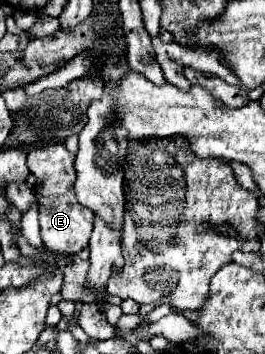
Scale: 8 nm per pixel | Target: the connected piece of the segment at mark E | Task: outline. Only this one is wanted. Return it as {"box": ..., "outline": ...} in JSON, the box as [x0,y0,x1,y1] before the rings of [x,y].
{"box":[28,145,92,253],"outline":[[[48,145],[48,147],[32,147],[28,151],[28,169],[36,175],[36,199],[40,207],[40,233],[42,241],[50,251],[60,253],[78,253],[82,247],[88,245],[90,231],[92,231],[92,217],[90,209],[78,205],[74,197],[74,153],[70,153],[64,145]]]}

